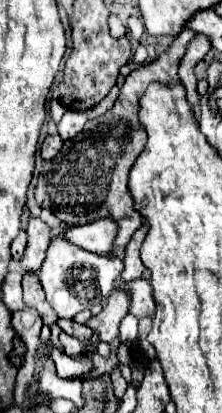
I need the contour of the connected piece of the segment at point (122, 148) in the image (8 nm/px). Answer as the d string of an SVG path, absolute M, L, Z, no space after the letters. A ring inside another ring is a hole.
M182 30L182 34L174 38L172 46L158 60L132 70L124 78L120 98L116 100L114 108L96 120L88 120L84 130L72 140L66 140L60 154L44 164L44 170L36 182L36 202L42 208L48 208L66 224L88 224L92 220L110 216L118 224L118 234L112 248L124 248L130 242L132 234L142 226L142 216L134 210L132 196L126 186L128 172L146 144L146 132L138 122L138 100L150 82L180 82L178 64L194 36L194 30Z

